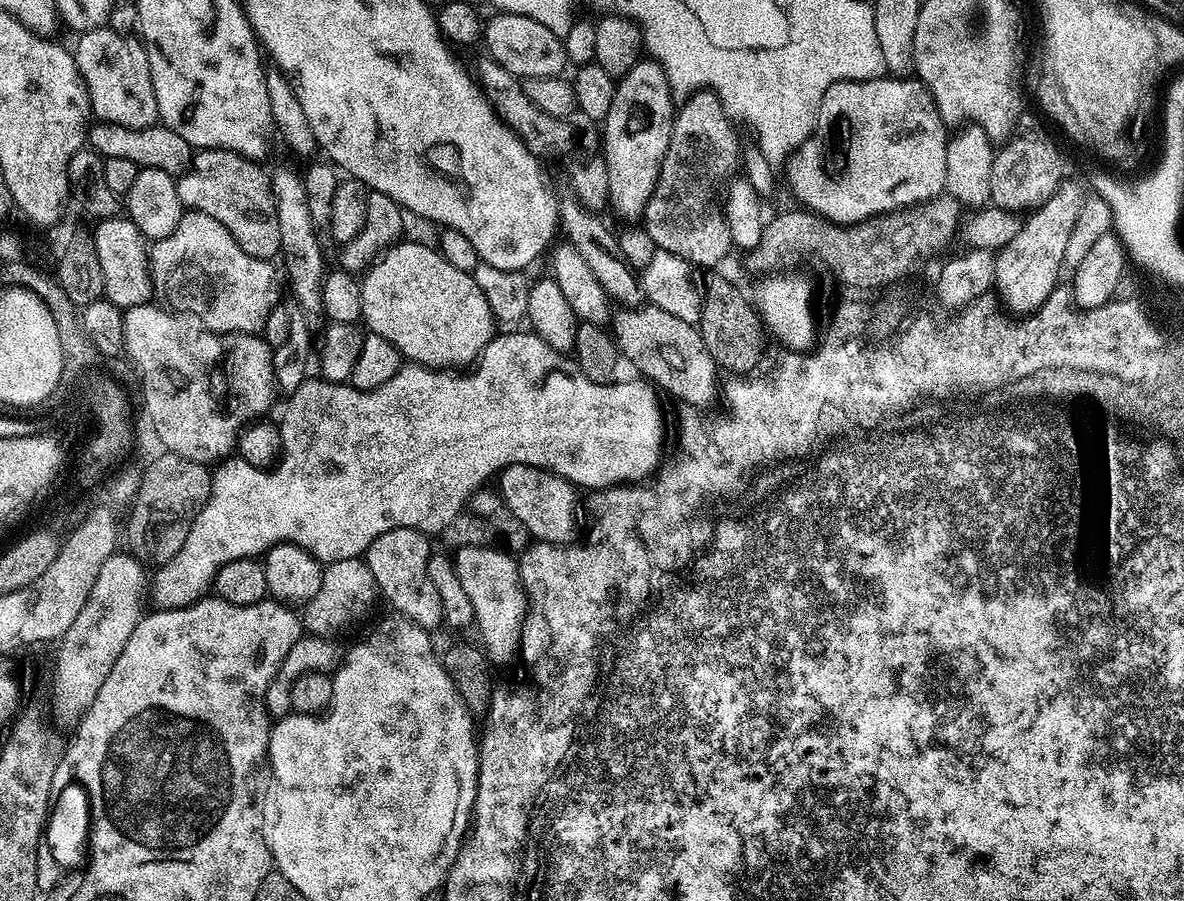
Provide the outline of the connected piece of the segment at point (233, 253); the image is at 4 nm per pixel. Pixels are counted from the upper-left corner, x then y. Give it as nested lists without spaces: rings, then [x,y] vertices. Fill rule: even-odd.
[[[191,210],[185,211],[184,217],[178,222],[178,230],[155,241],[148,254],[148,272],[152,275],[155,299],[171,311],[183,314],[199,322],[207,331],[217,334],[263,333],[266,318],[270,318],[270,310],[274,310],[274,306],[281,299],[280,292],[276,289],[275,267],[277,265],[273,261],[246,254],[246,250],[238,246],[230,230],[222,226],[222,222],[210,218],[210,214]]]

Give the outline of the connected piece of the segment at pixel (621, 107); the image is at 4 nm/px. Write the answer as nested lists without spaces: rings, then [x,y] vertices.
[[[641,58],[624,76],[619,77],[614,106],[602,122],[602,151],[606,174],[610,174],[611,207],[624,216],[643,217],[654,194],[662,158],[670,146],[674,119],[674,93],[668,84],[663,66],[652,58]]]

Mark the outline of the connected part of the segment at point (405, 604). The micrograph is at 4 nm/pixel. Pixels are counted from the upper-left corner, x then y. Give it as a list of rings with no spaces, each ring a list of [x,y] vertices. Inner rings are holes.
[[[399,528],[390,530],[369,546],[366,559],[376,579],[376,586],[381,597],[384,596],[393,604],[395,611],[413,620],[418,626],[435,630],[442,624],[442,602],[434,582],[430,582],[428,559],[432,557],[433,545],[428,545],[429,537],[416,528]]]

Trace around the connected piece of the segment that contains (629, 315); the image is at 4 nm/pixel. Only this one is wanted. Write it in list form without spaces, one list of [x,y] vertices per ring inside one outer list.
[[[647,302],[639,306],[620,306],[616,309],[610,320],[610,332],[615,337],[619,355],[625,361],[628,359],[640,371],[637,373],[643,379],[655,385],[661,393],[669,392],[670,395],[685,400],[683,403],[688,406],[708,406],[704,404],[710,403],[715,396],[717,399],[718,365],[714,362],[714,358],[710,358],[710,350],[706,350],[706,342],[702,342],[702,334],[697,325],[682,322],[682,318],[674,318],[674,314]]]

